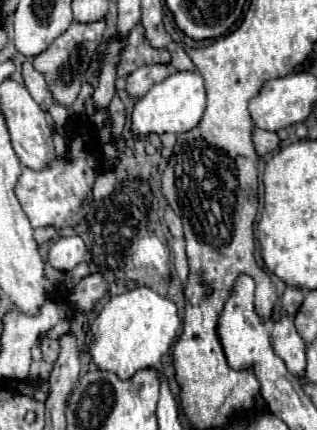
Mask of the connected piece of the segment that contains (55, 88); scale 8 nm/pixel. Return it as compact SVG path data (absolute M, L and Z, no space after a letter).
M104 20L100 22L92 22L92 24L72 24L68 28L68 32L64 32L60 38L56 38L42 54L38 54L34 58L34 68L46 78L48 90L52 94L52 98L62 104L64 108L70 108L74 104L74 100L80 94L80 86L86 80L86 70L102 42L102 34L104 34Z

